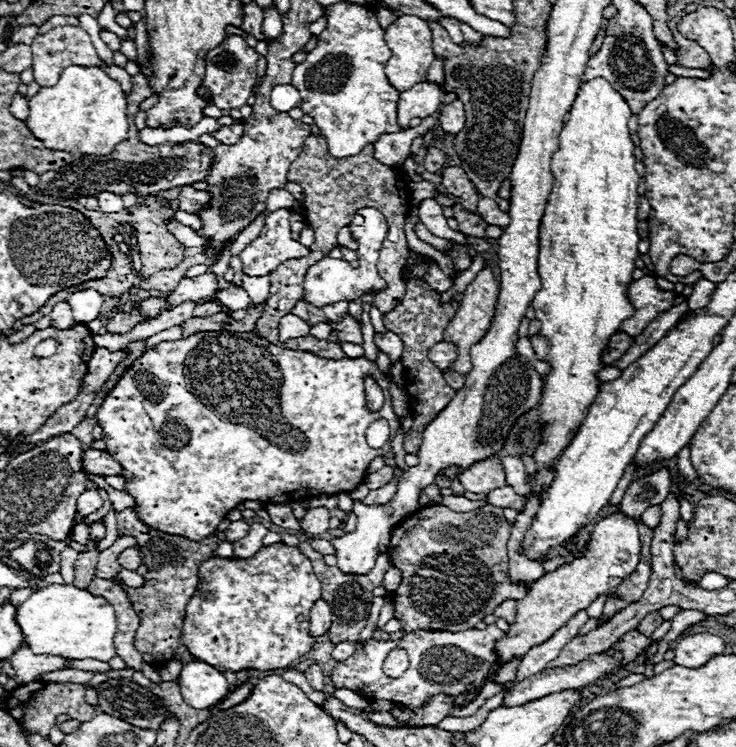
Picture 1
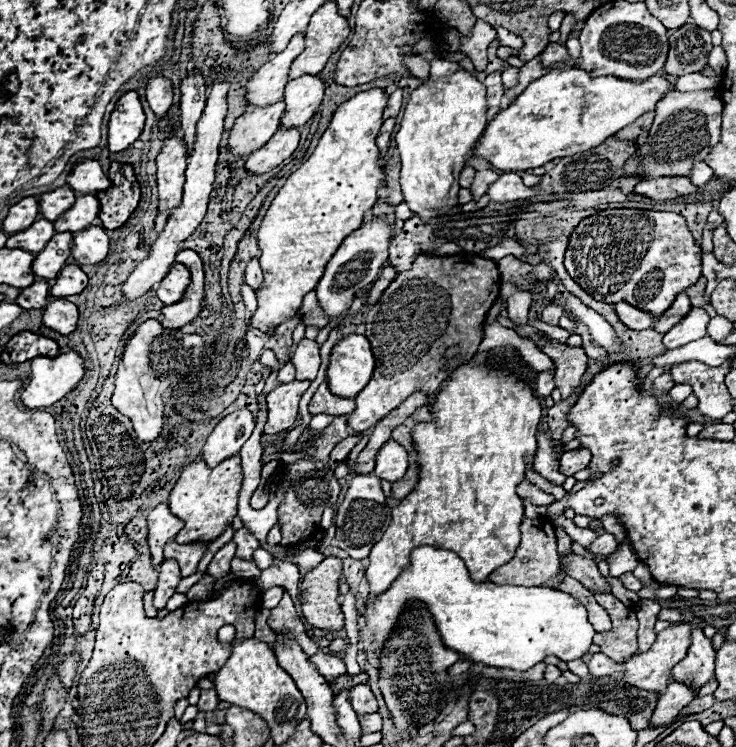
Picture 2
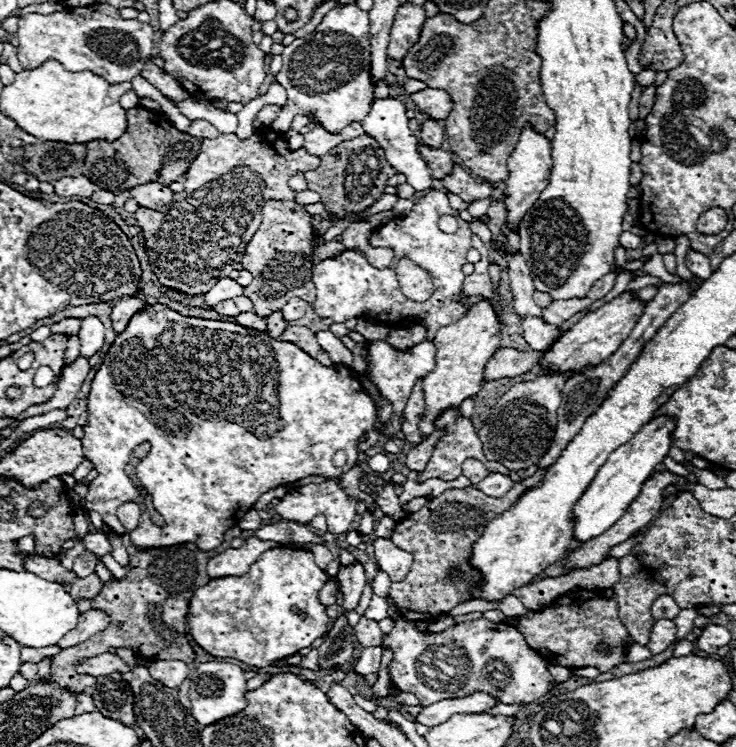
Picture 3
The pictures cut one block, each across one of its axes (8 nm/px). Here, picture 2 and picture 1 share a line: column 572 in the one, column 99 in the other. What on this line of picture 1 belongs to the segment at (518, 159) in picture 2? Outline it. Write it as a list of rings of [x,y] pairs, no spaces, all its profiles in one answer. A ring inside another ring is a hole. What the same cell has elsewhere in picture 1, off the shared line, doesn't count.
[[[68,66],[60,74],[56,86],[42,86],[28,100],[30,114],[26,118],[26,126],[36,138],[44,140],[48,148],[102,156],[128,138],[126,104],[120,84],[102,68]]]

